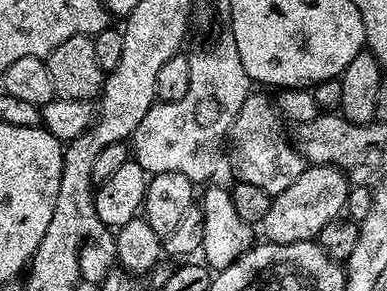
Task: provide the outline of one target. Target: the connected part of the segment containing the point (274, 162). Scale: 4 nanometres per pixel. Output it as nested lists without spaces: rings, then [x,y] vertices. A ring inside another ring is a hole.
[[[253,91],[249,93],[248,105],[252,107],[246,107],[234,119],[230,130],[232,169],[236,172],[234,175],[236,181],[251,183],[274,198],[282,191],[286,191],[286,187],[290,187],[290,183],[294,183],[294,179],[298,179],[298,175],[302,175],[306,162],[304,156],[296,150],[289,134],[288,137],[284,134],[285,122],[275,108],[252,109],[254,105],[264,105],[267,101],[269,104],[270,97],[264,93],[267,92]]]

